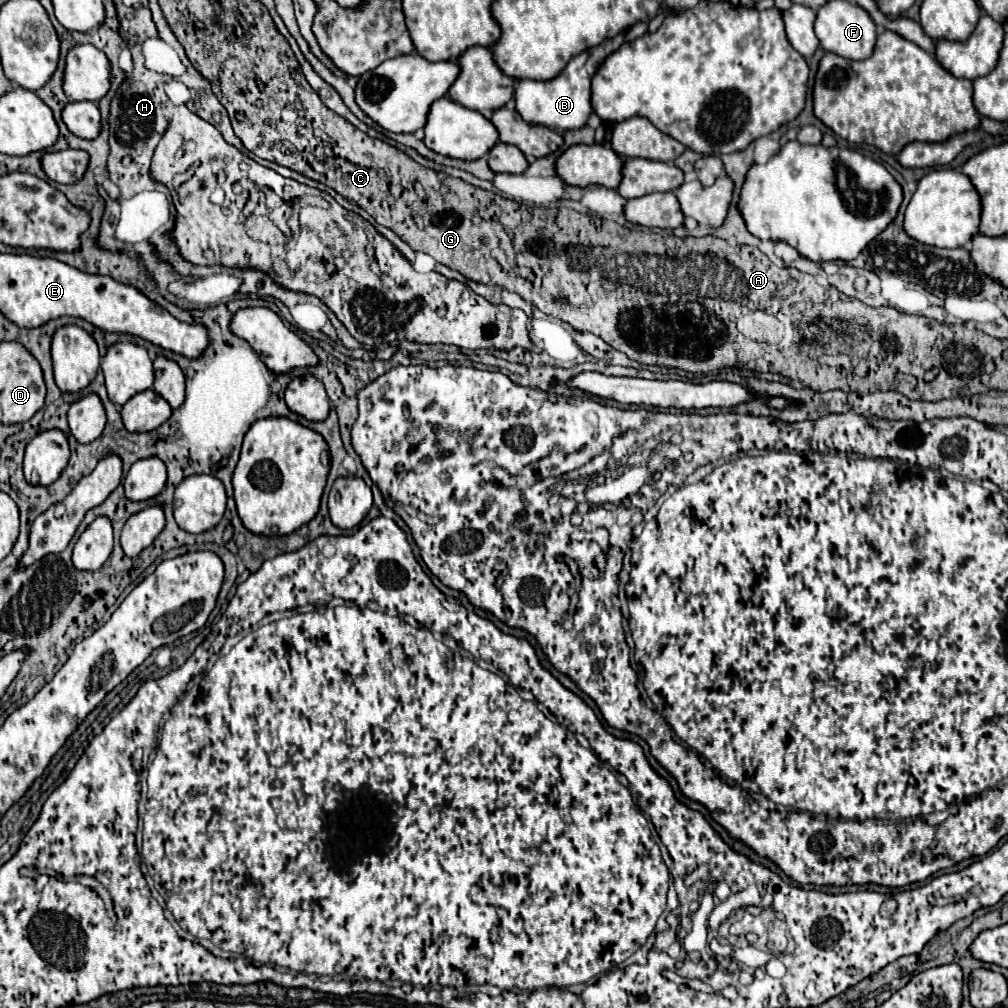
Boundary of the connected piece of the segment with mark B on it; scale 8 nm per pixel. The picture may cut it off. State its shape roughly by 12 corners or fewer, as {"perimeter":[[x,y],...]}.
{"perimeter":[[624,32],[574,56],[548,82],[520,80],[516,110],[534,126],[578,130],[590,82]]}

